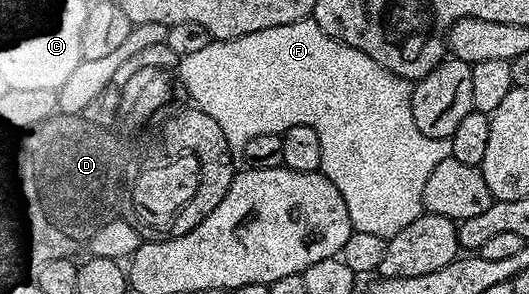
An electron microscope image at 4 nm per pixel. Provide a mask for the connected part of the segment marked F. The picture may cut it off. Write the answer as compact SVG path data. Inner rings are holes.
M307 17L288 25L276 25L272 29L260 29L256 33L248 33L244 37L211 41L208 45L204 45L204 49L200 49L200 53L181 56L176 68L176 75L182 78L187 93L194 98L193 106L197 110L208 113L208 117L213 117L215 121L220 121L220 129L224 129L224 137L228 137L230 147L236 153L240 153L244 149L244 145L248 145L248 141L252 141L252 137L260 137L260 133L268 133L269 131L281 133L292 129L292 125L308 125L312 129L316 129L316 134L320 136L320 149L322 150L320 170L323 175L328 177L328 181L332 181L332 185L336 185L336 189L340 189L340 197L344 197L344 205L348 205L351 228L360 233L376 233L376 237L384 237L387 241L396 233L400 233L400 229L404 229L423 214L422 198L424 197L424 185L428 181L428 173L432 173L432 169L436 169L436 165L440 165L440 161L449 159L452 153L450 138L424 137L424 133L420 133L420 129L416 129L416 120L412 117L411 80L384 69L384 65L372 61L372 57L368 57L368 53L360 53L360 49L347 43L341 43L339 39L328 37L328 33L324 33L324 29L320 29L320 25L313 17Z

